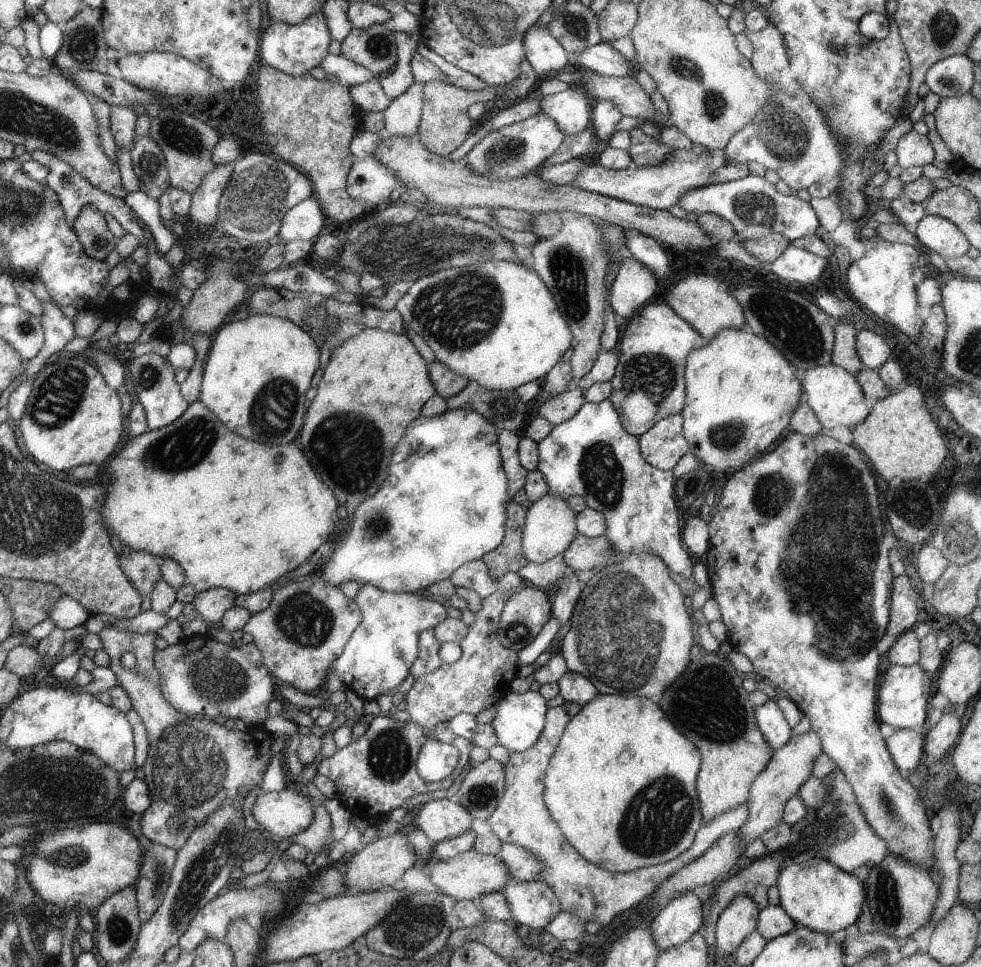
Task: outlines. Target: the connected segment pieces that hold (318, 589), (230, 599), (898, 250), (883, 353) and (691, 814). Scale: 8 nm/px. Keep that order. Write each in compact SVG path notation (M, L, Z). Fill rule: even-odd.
M309 574L303 580L277 588L271 604L263 612L253 614L243 626L243 632L251 634L251 644L261 650L263 664L279 684L307 694L323 684L327 668L341 656L361 622L363 614L355 600L345 598L343 592L323 576Z
M211 588L207 592L197 594L193 600L193 606L207 624L211 622L215 624L215 622L221 622L221 618L229 608L235 606L235 600L237 600L235 592L229 592L225 588Z
M877 234L875 238L863 240L863 244L867 250L865 256L851 262L851 266L845 272L845 284L849 290L851 304L855 308L861 306L863 312L869 312L869 316L877 316L877 320L891 324L895 334L899 334L901 338L915 342L925 326L925 322L917 316L919 298L917 286L911 278L911 272L917 268L919 248L907 244L891 244Z
M869 330L857 332L855 348L863 370L877 370L891 358L891 348L881 340L881 336Z
M597 696L591 702L587 702L581 708L581 712L575 718L571 718L571 722L565 726L563 736L559 740L559 746L557 746L555 754L551 756L549 766L545 770L543 800L545 800L545 806L551 814L551 818L559 826L561 834L565 836L569 846L573 846L579 852L579 856L583 856L585 860L589 860L589 862L593 862L593 864L609 870L609 872L627 874L627 872L635 872L641 868L667 864L691 848L691 844L695 842L697 830L703 826L701 824L701 818L703 818L701 816L701 804L697 800L697 790L695 790L695 780L697 780L699 768L701 768L699 750L691 742L687 742L683 734L679 734L673 728L673 724L667 720L667 716L661 712L661 708L657 704L653 704L649 698L641 698L641 696Z

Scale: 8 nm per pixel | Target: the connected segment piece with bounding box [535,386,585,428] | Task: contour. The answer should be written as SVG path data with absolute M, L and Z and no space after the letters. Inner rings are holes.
M573 386L567 392L559 394L559 396L551 396L545 400L545 404L539 406L539 410L535 410L535 416L545 418L549 424L553 424L553 428L565 420L569 420L581 406L585 404L583 398L583 390Z

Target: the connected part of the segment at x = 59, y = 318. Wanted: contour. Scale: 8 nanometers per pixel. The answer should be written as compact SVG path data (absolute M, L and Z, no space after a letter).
M51 300L43 302L43 314L39 316L41 326L43 326L43 334L45 334L45 344L43 348L27 362L25 366L25 376L21 378L21 384L27 384L33 380L35 374L41 372L41 368L47 364L51 354L59 354L63 350L63 346L73 338L73 320L65 318L59 310L57 304L53 304Z

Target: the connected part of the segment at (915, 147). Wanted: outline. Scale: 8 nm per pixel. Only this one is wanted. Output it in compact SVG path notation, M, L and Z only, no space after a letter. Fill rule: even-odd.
M915 130L905 134L899 140L895 152L897 152L897 166L901 170L907 170L911 166L923 168L925 164L933 162L933 148L931 148L927 136L919 136Z

